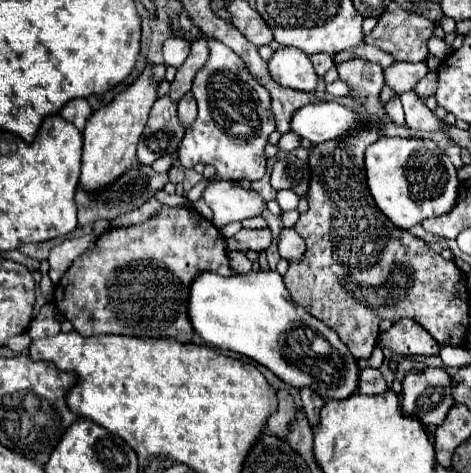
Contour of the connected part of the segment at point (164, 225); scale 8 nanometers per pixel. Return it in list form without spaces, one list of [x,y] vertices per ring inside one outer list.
[[[168,208],[148,222],[112,228],[104,232],[96,246],[76,258],[76,262],[66,270],[62,280],[54,290],[56,310],[72,322],[74,330],[82,336],[96,334],[126,334],[126,336],[150,336],[150,338],[174,338],[178,342],[192,340],[192,326],[188,326],[188,316],[184,314],[184,298],[188,298],[188,282],[200,274],[200,270],[216,270],[218,274],[234,274],[226,260],[224,238],[210,220],[202,218],[192,208]]]

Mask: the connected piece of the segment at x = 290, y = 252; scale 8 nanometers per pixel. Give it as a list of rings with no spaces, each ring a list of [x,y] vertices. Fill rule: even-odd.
[[[282,228],[278,236],[278,250],[280,250],[280,256],[290,262],[290,260],[300,260],[306,246],[304,246],[304,240],[296,234],[296,230]]]

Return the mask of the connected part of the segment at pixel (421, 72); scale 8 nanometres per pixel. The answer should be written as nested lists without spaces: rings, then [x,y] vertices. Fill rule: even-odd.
[[[394,62],[390,68],[384,70],[384,80],[390,88],[394,88],[398,94],[412,90],[420,78],[428,74],[428,68],[424,62],[408,64],[408,62]]]

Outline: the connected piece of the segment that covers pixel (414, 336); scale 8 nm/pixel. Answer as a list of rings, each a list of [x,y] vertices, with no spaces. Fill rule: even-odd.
[[[412,320],[394,322],[394,326],[380,334],[380,348],[390,348],[394,354],[414,354],[414,356],[434,356],[440,346],[432,336]]]

